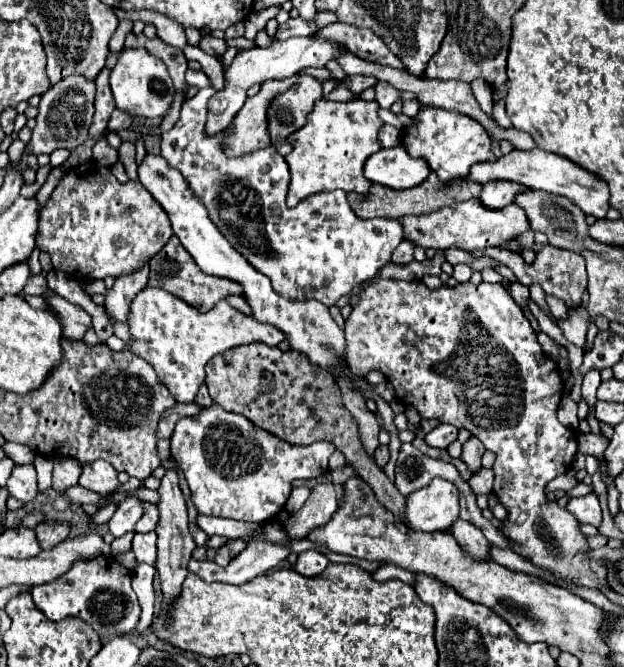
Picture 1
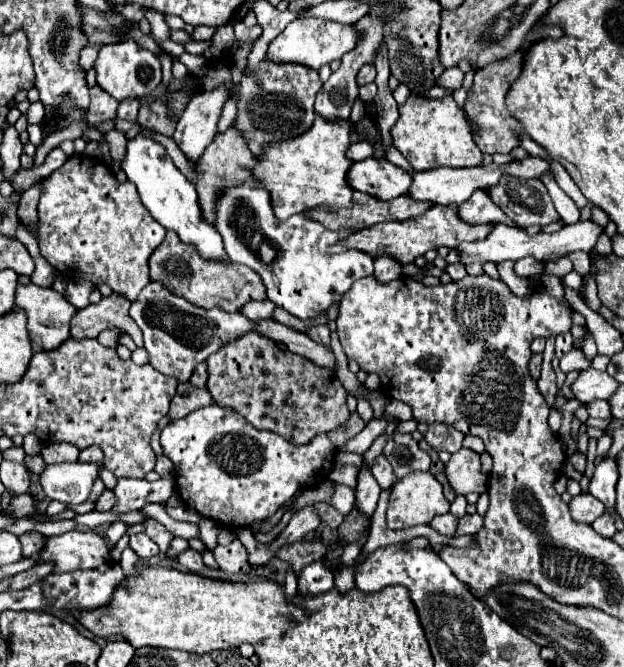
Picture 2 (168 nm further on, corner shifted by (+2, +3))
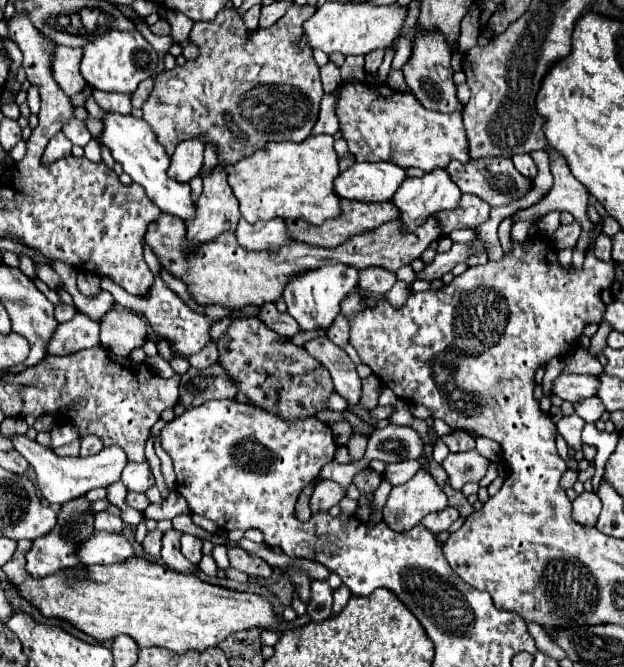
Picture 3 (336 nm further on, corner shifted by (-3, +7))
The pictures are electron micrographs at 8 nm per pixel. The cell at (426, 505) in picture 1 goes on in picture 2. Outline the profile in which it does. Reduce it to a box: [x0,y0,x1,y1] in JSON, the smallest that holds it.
[386,473,450,529]

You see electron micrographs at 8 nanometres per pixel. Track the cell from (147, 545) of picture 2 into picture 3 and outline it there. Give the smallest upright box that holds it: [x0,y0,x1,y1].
[141,529,163,559]

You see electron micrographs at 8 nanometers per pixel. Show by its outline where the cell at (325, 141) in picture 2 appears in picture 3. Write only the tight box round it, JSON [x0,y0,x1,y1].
[227,135,339,225]

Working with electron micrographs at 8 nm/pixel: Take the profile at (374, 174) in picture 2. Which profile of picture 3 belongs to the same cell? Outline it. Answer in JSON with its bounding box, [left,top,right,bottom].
[335,163,405,201]

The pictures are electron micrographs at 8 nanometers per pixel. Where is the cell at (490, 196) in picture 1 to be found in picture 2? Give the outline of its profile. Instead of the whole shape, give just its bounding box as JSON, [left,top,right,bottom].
[458,189,517,227]

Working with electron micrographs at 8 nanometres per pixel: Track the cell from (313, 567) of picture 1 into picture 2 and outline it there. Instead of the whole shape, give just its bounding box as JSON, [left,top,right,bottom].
[298,561,334,593]

